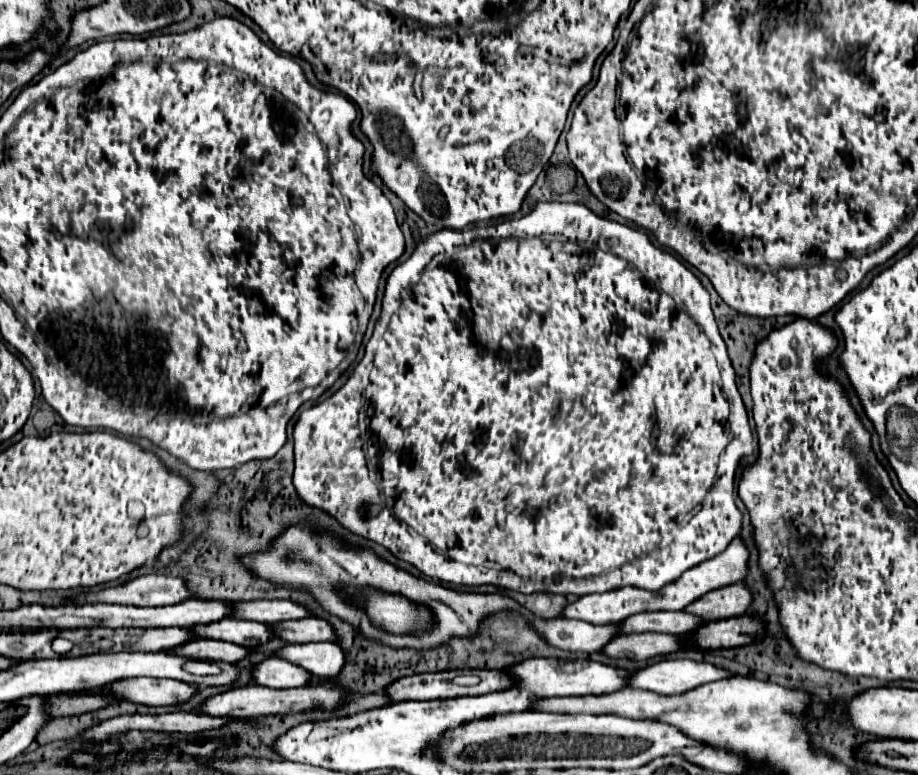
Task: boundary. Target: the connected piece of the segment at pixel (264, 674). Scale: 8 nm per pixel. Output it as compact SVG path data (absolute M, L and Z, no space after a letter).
M282 658L262 660L260 664L252 666L250 674L254 684L268 688L298 688L298 686L306 686L310 680L310 672Z

